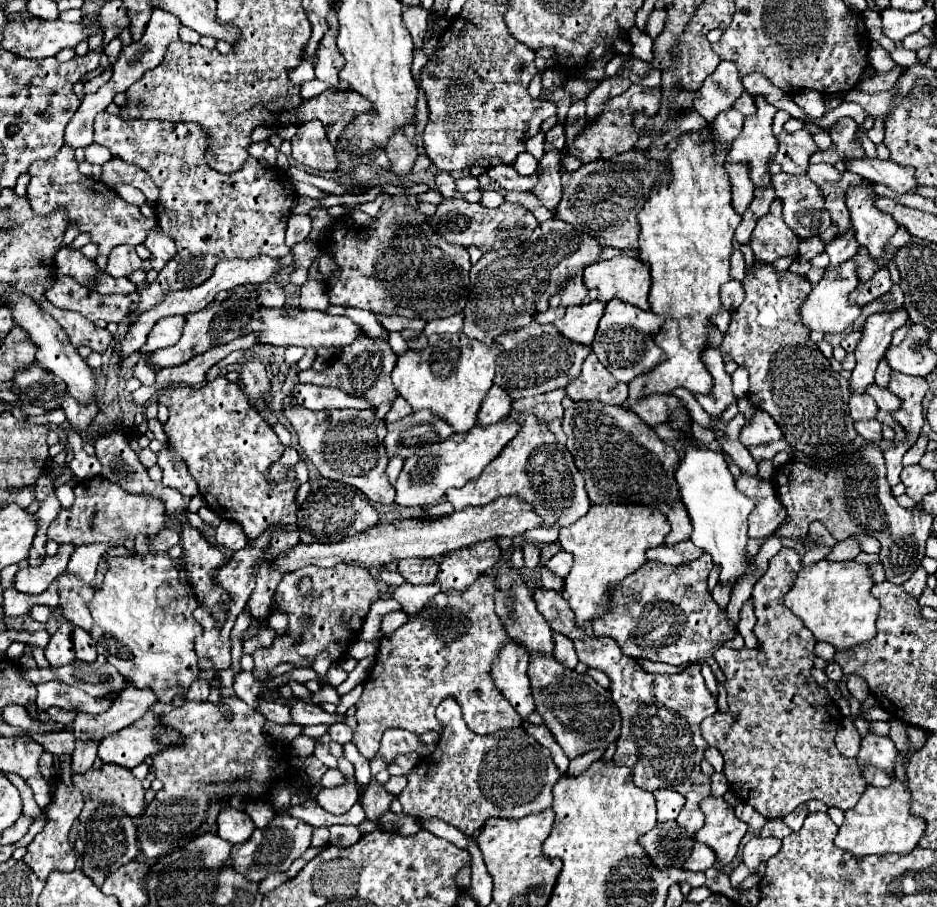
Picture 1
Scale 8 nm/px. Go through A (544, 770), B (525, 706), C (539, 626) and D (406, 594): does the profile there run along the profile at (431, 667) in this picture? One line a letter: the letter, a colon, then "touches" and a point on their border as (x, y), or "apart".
A: touches (465, 719)
B: touches (500, 690)
C: touches (494, 608)
D: touches (425, 606)

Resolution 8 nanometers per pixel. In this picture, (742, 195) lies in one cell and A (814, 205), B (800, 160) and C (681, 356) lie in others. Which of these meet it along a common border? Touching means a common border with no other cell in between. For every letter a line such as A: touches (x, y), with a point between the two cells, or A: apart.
A: apart
B: apart
C: touches (730, 189)

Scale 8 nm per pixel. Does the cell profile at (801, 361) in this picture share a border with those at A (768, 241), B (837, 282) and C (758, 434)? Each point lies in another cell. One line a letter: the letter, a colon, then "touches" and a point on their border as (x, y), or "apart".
A: touches (763, 263)
B: touches (799, 312)
C: touches (771, 418)

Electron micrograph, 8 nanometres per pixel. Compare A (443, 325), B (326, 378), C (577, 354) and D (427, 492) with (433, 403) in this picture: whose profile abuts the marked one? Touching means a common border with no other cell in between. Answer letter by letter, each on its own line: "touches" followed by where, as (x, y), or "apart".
A: touches (444, 333)
B: touches (391, 379)
C: touches (495, 360)
D: touches (466, 432)

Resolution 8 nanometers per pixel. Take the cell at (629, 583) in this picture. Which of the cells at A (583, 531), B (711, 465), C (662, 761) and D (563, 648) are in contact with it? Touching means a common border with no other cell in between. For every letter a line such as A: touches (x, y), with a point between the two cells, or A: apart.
A: touches (614, 588)
B: touches (710, 557)
C: touches (617, 644)
D: apart

